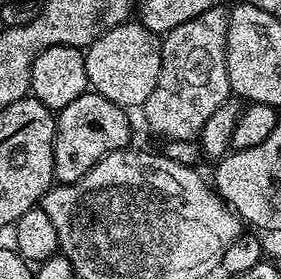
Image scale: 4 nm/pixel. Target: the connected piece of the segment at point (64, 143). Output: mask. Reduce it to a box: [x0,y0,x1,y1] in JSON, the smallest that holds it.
[54,91,132,184]

